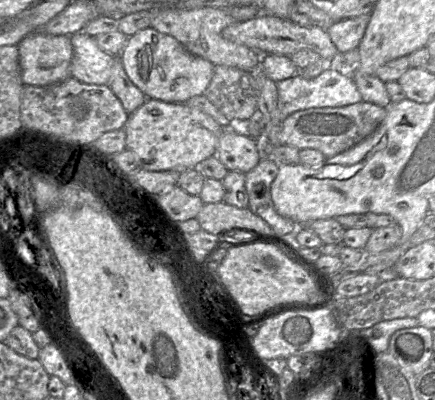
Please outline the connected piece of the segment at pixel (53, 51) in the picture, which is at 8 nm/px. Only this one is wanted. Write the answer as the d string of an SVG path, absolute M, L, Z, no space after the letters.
M32 33L17 45L23 85L49 86L68 79L70 36Z

